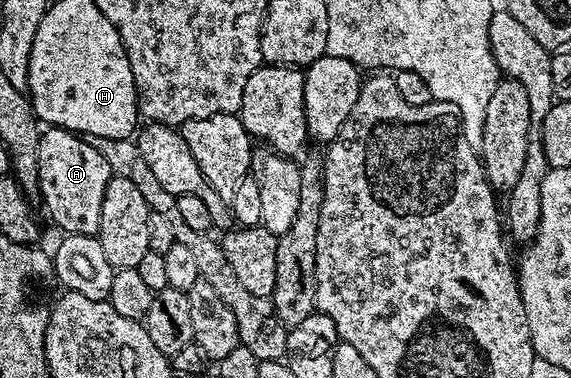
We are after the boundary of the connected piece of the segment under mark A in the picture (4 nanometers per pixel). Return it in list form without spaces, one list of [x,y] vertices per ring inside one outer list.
[[[47,127],[38,137],[38,190],[50,216],[66,234],[97,236],[104,190],[112,173],[104,154],[90,144],[89,139],[66,131]]]

